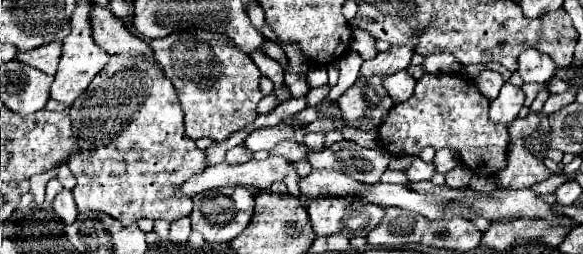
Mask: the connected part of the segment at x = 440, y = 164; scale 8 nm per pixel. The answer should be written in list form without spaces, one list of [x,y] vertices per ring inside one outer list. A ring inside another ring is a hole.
[[[444,148],[444,150],[436,150],[434,166],[436,166],[438,172],[446,174],[446,172],[450,172],[454,166],[458,166],[458,164],[460,164],[460,158],[458,158],[452,150],[448,150],[448,148]]]

